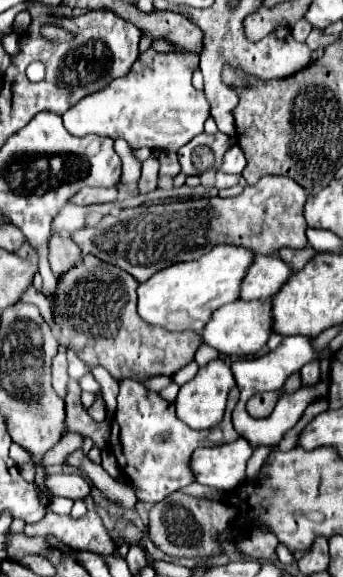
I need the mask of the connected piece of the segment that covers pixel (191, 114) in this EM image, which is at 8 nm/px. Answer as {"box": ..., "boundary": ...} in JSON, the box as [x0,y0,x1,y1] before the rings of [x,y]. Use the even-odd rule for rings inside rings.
{"box":[63,49,211,151],"boundary":[[[147,49],[133,63],[131,71],[125,77],[109,83],[109,89],[101,89],[67,109],[63,115],[63,125],[71,135],[93,133],[111,139],[121,137],[133,149],[147,147],[151,151],[177,151],[179,147],[189,143],[197,135],[197,131],[203,131],[203,123],[211,115],[211,107],[205,93],[197,91],[192,85],[192,71],[198,65],[199,55],[195,53],[157,53],[153,49]]]}

